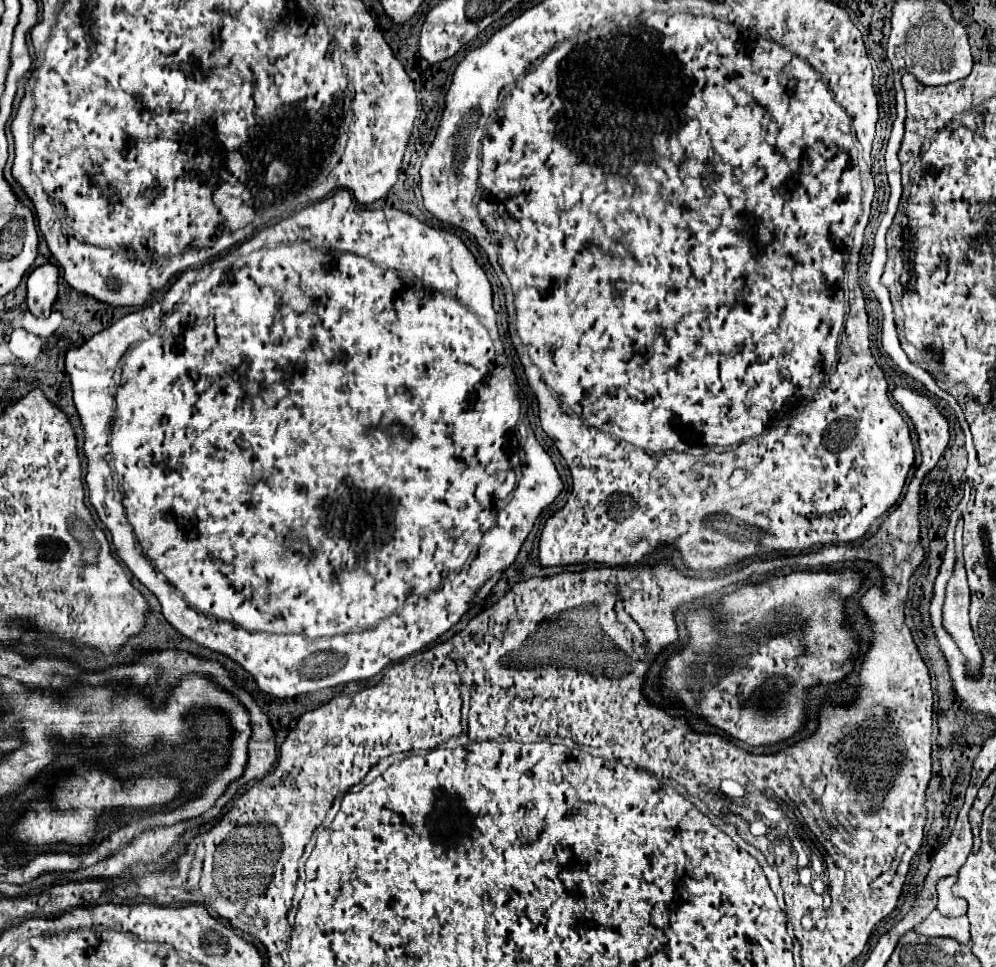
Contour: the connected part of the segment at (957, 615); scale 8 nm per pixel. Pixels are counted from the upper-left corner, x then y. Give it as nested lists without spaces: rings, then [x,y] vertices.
[[[958,523],[958,529],[956,529],[956,553],[958,553],[958,561],[956,561],[956,567],[954,567],[954,575],[952,579],[948,581],[948,589],[946,589],[946,601],[944,601],[944,627],[948,629],[948,633],[954,637],[954,641],[958,643],[958,647],[962,649],[962,653],[968,657],[968,671],[970,673],[976,673],[976,665],[980,665],[980,649],[974,641],[974,635],[972,635],[972,629],[970,629],[970,619],[968,619],[968,609],[970,609],[970,591],[968,591],[968,583],[966,583],[966,573],[964,573],[964,561],[962,561],[962,531],[960,531],[960,525]]]

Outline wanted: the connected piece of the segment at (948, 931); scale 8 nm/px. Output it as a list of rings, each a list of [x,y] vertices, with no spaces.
[[[936,909],[914,931],[920,933],[920,935],[928,935],[928,937],[952,937],[960,943],[970,941],[970,925],[968,925],[966,915],[944,917]]]

